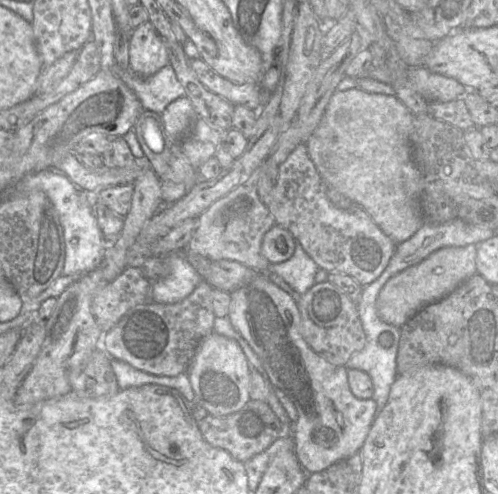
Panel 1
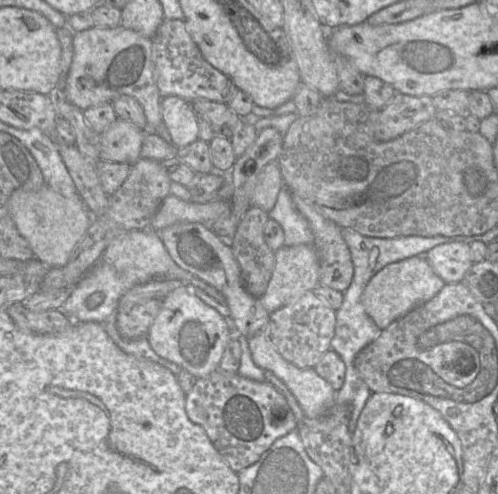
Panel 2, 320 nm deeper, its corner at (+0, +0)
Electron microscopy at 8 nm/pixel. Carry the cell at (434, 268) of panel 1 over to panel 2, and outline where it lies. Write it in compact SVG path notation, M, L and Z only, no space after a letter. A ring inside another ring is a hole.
M425 255L388 264L367 284L361 301L366 313L380 330L436 296L446 283L432 270Z

